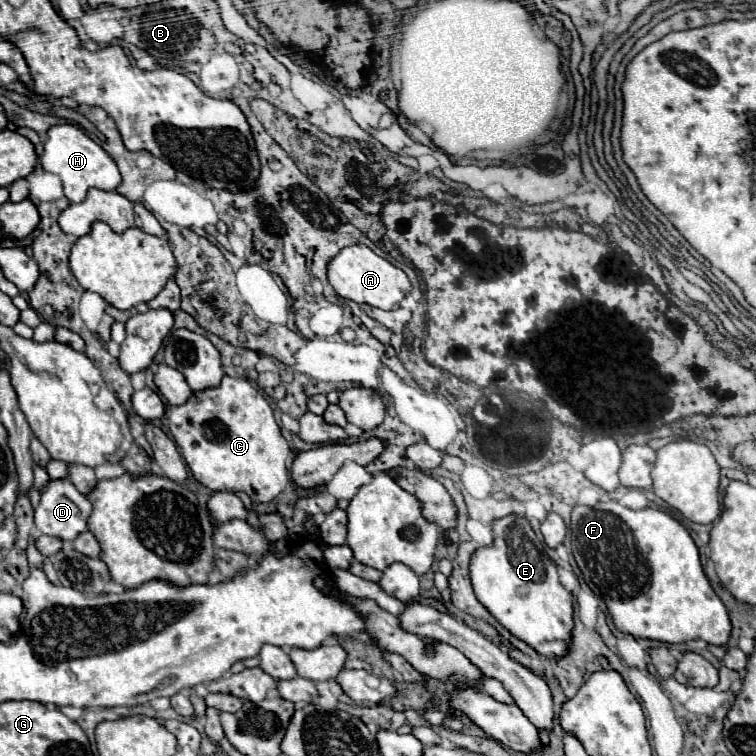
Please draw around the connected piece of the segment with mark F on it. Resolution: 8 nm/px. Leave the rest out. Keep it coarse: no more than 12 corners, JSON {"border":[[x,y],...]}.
{"border":[[657,508],[571,514],[619,632],[727,644],[693,538]]}

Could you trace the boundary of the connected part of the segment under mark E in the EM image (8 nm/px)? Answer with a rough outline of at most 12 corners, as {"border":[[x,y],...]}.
{"border":[[525,518],[471,558],[479,602],[537,654],[571,646],[573,596]]}

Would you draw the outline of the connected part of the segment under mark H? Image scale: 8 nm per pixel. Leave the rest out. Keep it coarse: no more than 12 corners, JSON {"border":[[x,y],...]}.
{"border":[[73,124],[49,128],[45,172],[81,202],[121,184],[115,160]]}

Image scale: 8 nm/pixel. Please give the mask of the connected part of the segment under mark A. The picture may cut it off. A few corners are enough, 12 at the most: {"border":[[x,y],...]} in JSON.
{"border":[[363,244],[327,264],[341,298],[381,310],[411,292],[405,272]]}

